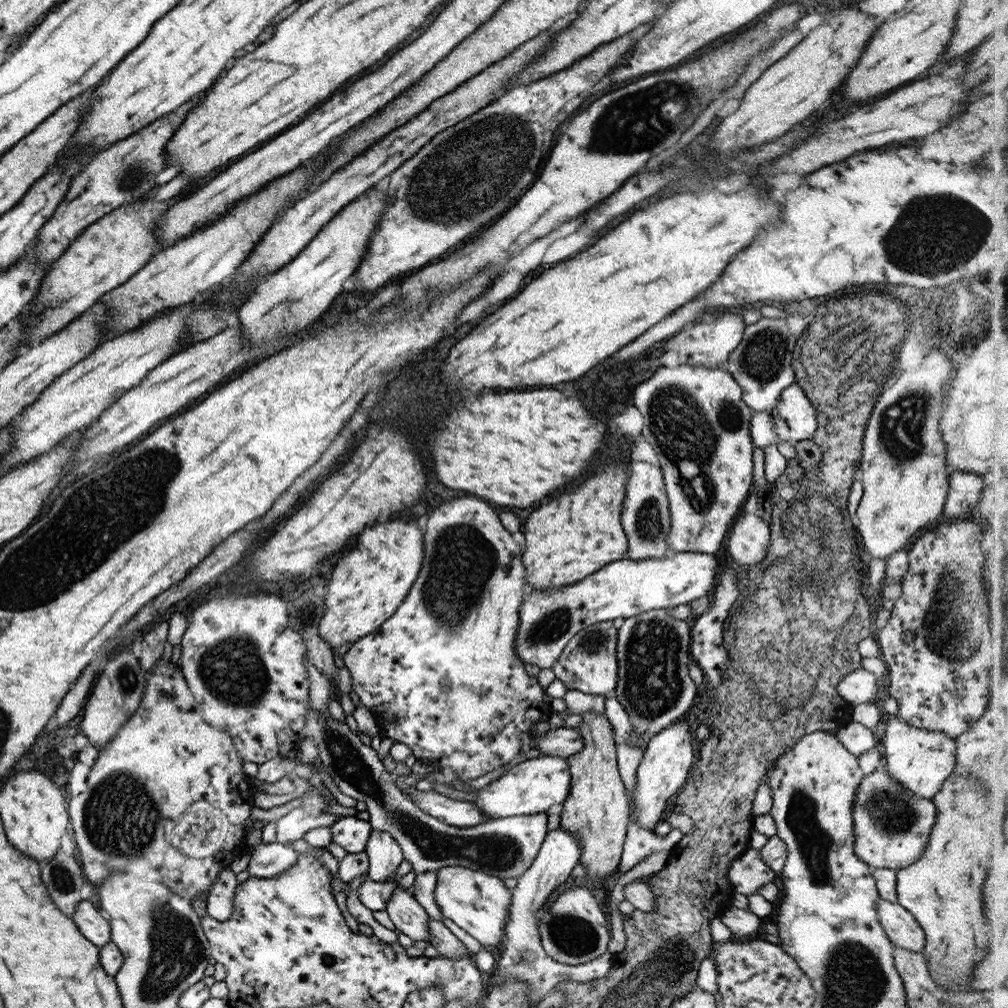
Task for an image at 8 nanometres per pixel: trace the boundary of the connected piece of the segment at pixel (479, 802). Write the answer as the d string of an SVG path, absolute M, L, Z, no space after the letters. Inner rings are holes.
M538 756L525 759L477 790L474 804L486 818L504 821L510 816L546 812L549 806L561 804L569 792L571 777L566 759L557 756Z

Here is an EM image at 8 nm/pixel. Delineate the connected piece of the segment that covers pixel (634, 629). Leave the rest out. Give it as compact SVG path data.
M652 609L623 619L616 634L617 682L611 695L621 704L623 711L629 717L632 735L625 742L629 746L643 750L644 744L653 735L673 724L691 707L693 698L696 697L696 684L688 674L689 628L689 620L675 619L665 609Z

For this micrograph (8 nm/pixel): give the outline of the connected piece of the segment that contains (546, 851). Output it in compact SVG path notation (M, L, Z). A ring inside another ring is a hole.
M560 826L554 830L546 831L545 838L531 861L531 864L521 875L516 877L515 886L510 889L510 905L508 908L509 921L504 926L507 936L507 944L497 960L497 974L501 978L514 978L523 981L528 986L528 1003L536 1005L545 993L557 984L565 980L568 982L589 982L595 978L605 976L609 970L613 954L605 951L593 960L578 965L566 965L555 962L542 949L538 935L539 915L546 908L547 896L557 888L561 882L568 879L571 870L577 866L580 859L580 844L571 836L570 832L564 831Z

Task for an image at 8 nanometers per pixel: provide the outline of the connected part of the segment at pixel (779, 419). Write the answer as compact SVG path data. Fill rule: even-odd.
M794 382L779 393L769 413L772 432L778 442L794 444L799 440L811 439L815 432L815 409L806 397L805 388Z

